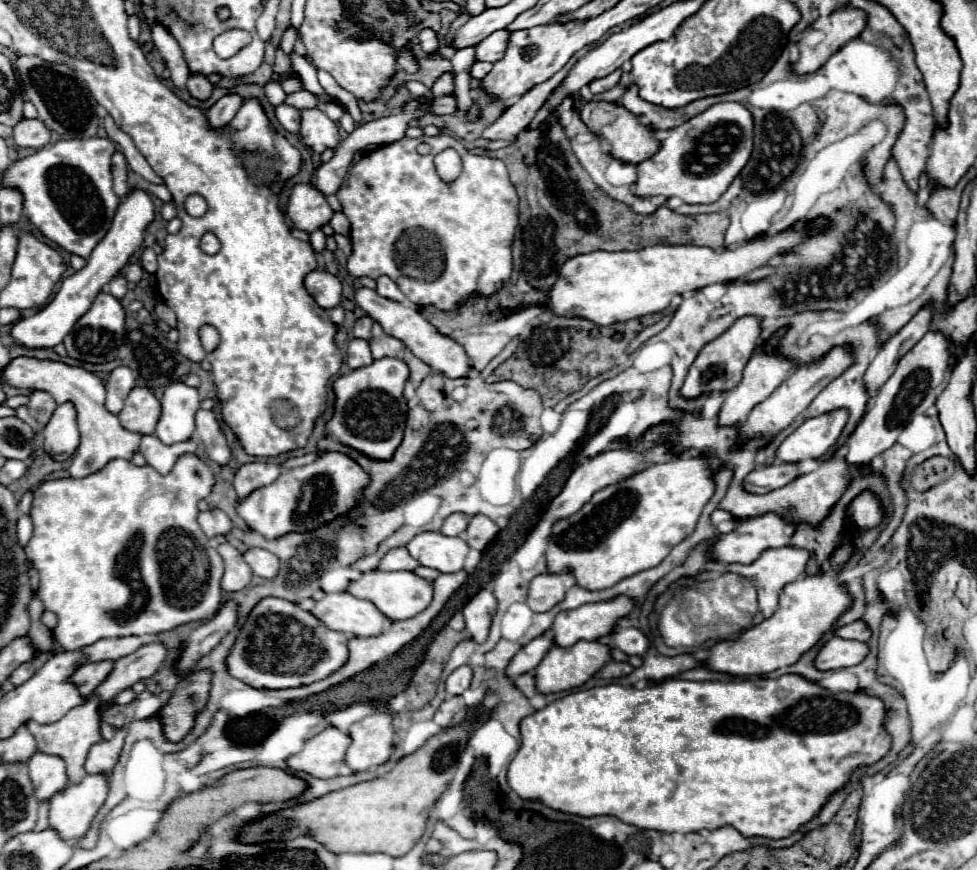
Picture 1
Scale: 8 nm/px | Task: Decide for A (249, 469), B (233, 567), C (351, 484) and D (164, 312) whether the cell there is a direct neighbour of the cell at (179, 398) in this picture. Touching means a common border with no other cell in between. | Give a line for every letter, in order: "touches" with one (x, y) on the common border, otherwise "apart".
A: apart
B: apart
C: apart
D: apart

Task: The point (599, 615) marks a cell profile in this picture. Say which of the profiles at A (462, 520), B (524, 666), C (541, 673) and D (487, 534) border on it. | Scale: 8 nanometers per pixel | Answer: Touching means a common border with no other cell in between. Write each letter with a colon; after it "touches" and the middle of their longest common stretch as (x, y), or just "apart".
A: apart
B: touches (550, 638)
C: touches (574, 643)
D: apart

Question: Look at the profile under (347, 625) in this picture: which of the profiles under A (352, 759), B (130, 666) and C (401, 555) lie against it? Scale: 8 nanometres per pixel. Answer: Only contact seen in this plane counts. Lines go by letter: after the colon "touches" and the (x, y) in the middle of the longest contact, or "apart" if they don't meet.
A: apart
B: apart
C: apart

